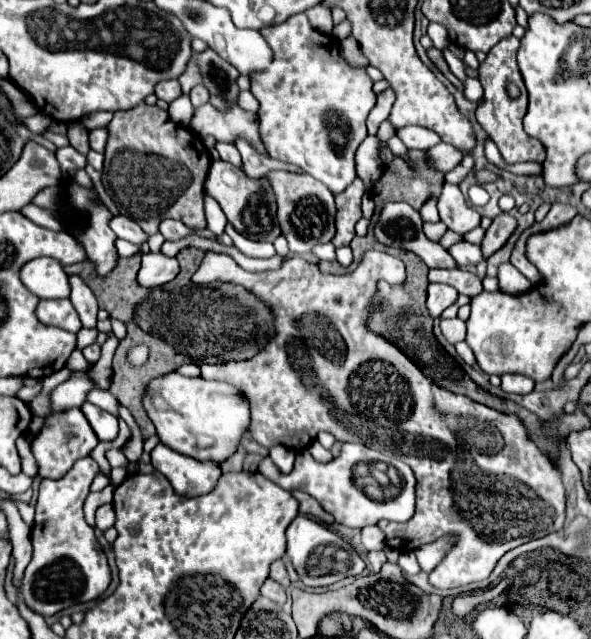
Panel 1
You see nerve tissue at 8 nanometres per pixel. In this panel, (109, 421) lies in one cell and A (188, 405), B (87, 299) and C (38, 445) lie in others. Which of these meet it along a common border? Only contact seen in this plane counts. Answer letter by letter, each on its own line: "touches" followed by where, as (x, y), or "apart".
A: apart
B: apart
C: touches (89, 423)

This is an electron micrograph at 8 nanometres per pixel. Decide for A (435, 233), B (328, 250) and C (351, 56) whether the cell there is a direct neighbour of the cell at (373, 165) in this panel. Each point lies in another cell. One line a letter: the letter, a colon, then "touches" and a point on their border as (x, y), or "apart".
A: apart
B: apart
C: apart

